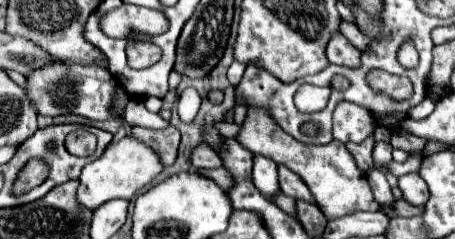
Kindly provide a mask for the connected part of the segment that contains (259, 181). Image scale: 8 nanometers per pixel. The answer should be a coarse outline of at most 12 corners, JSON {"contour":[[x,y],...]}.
{"contour":[[254,156],[254,186],[270,198],[278,192],[278,164]]}

